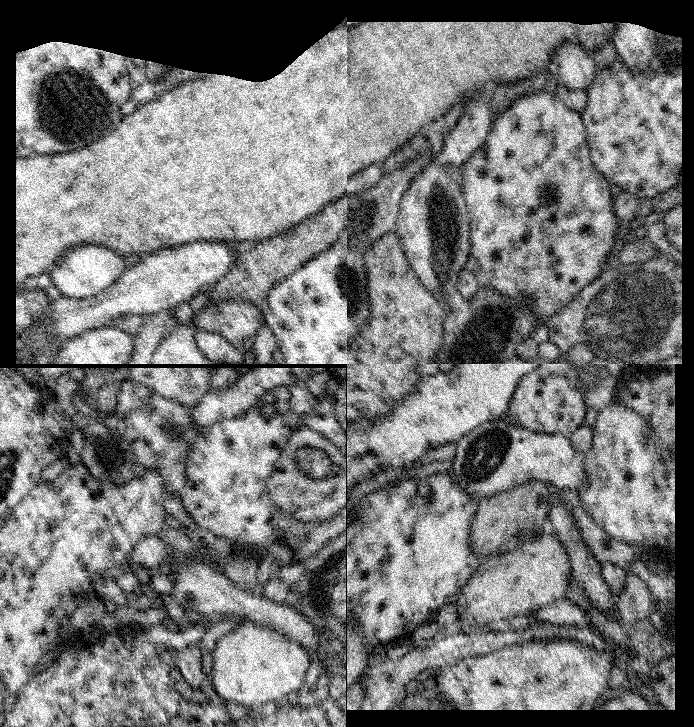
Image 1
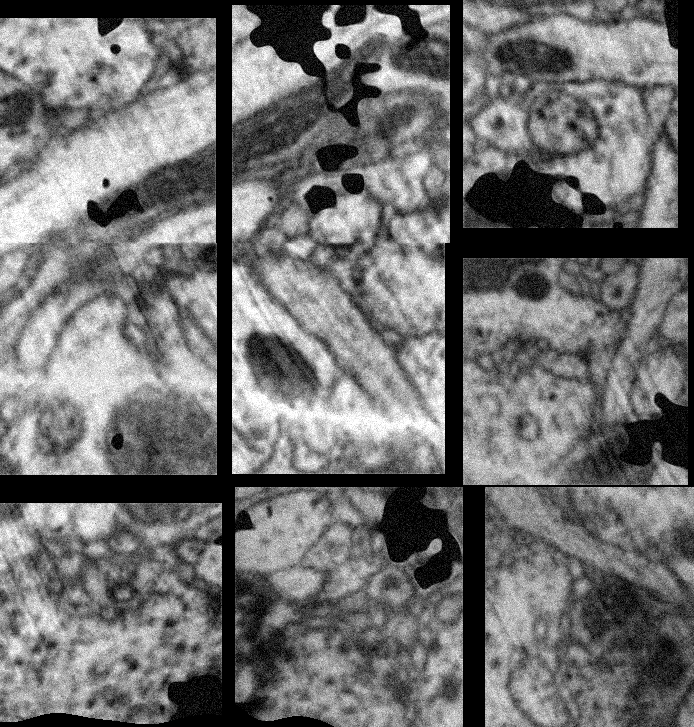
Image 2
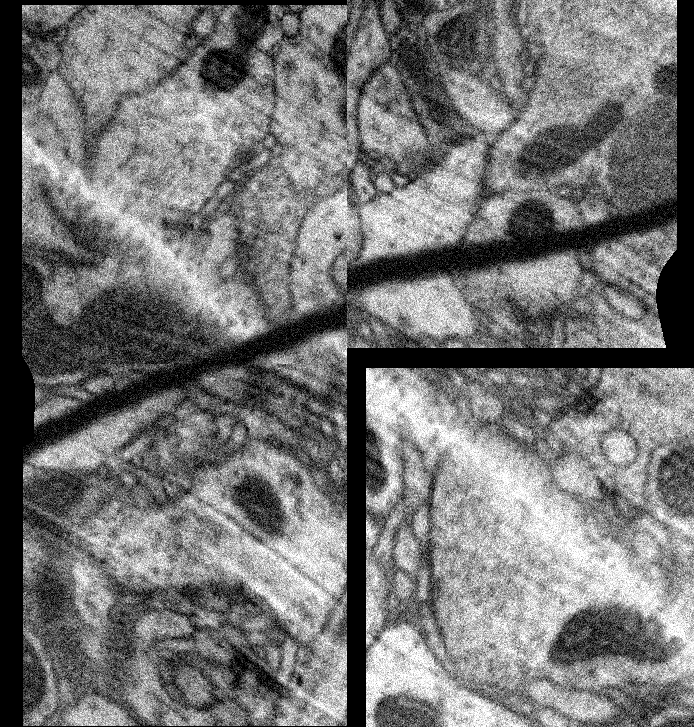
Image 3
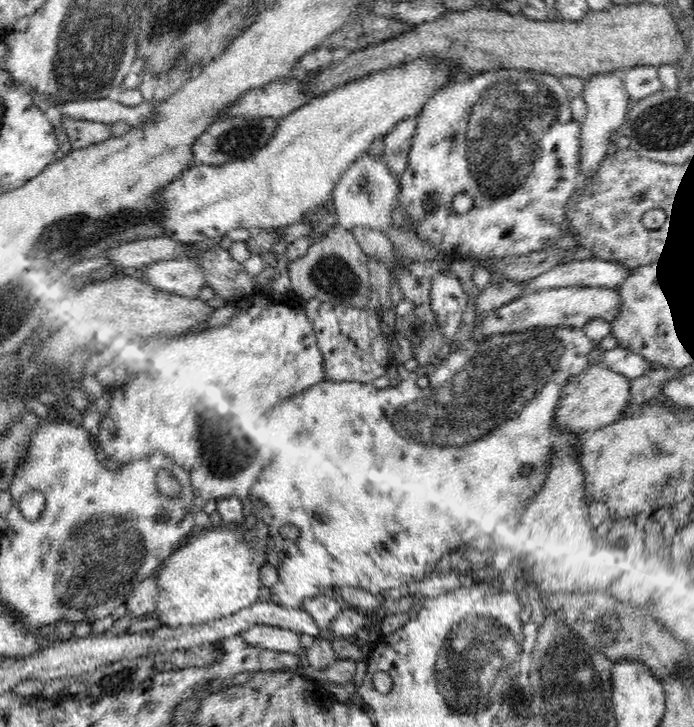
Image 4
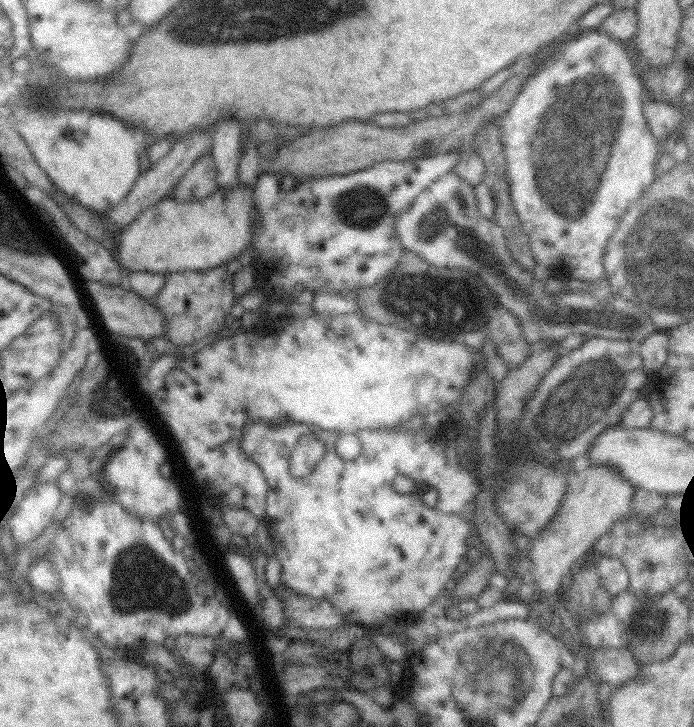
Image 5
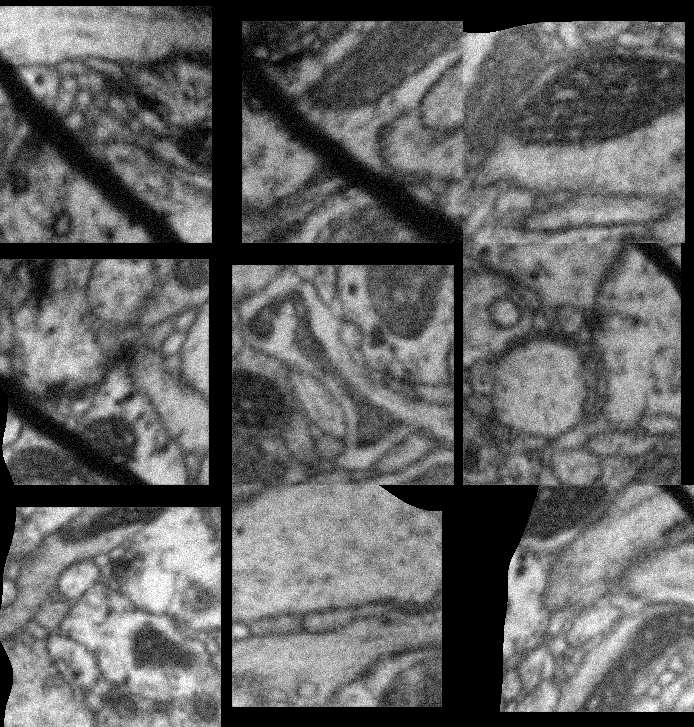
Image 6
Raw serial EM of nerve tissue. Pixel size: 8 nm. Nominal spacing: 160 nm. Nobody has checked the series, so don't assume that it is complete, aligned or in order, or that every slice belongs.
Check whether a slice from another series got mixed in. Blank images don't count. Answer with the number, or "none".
3

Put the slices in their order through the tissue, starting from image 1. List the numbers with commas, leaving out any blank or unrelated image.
1, 5, 6, 4, 2

